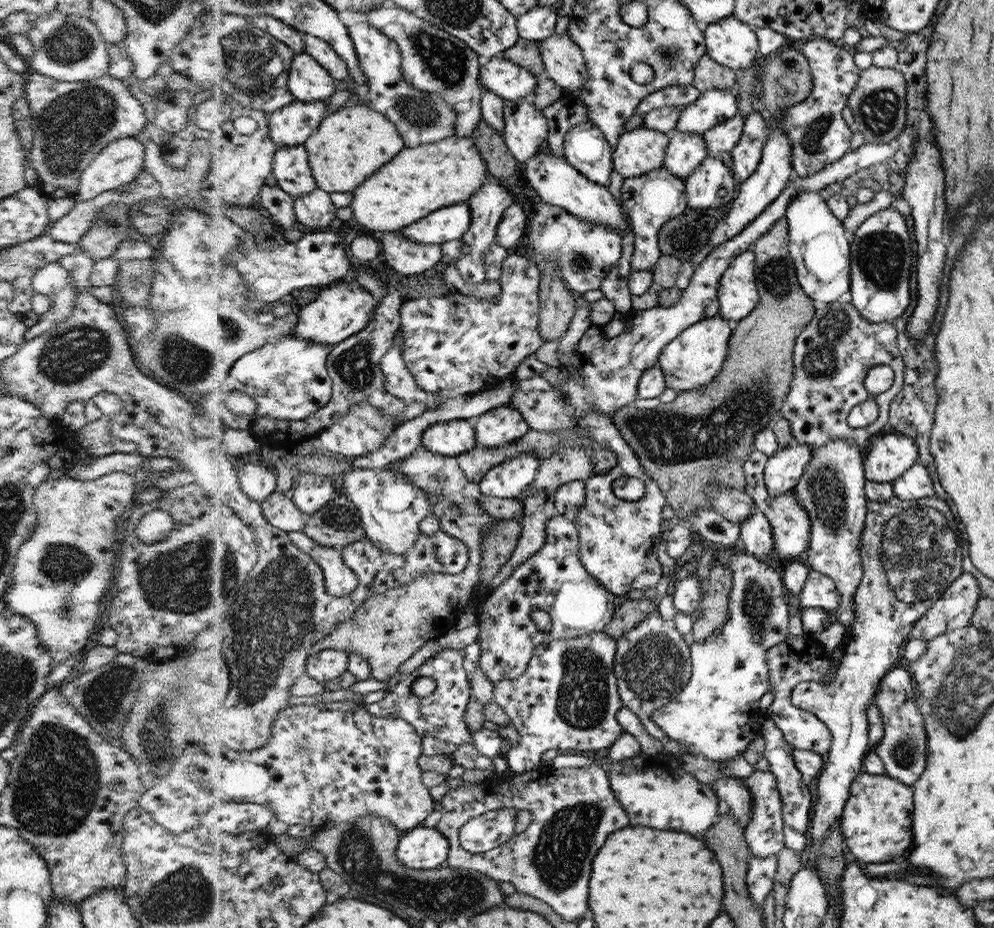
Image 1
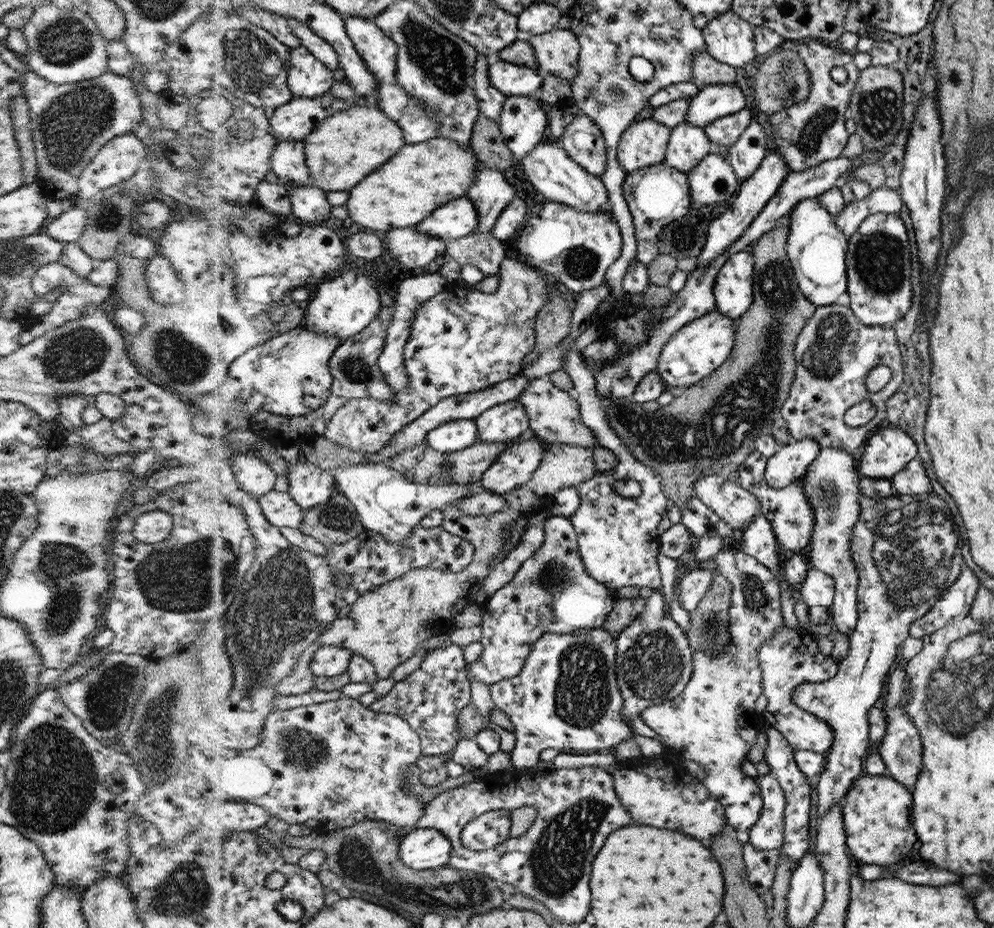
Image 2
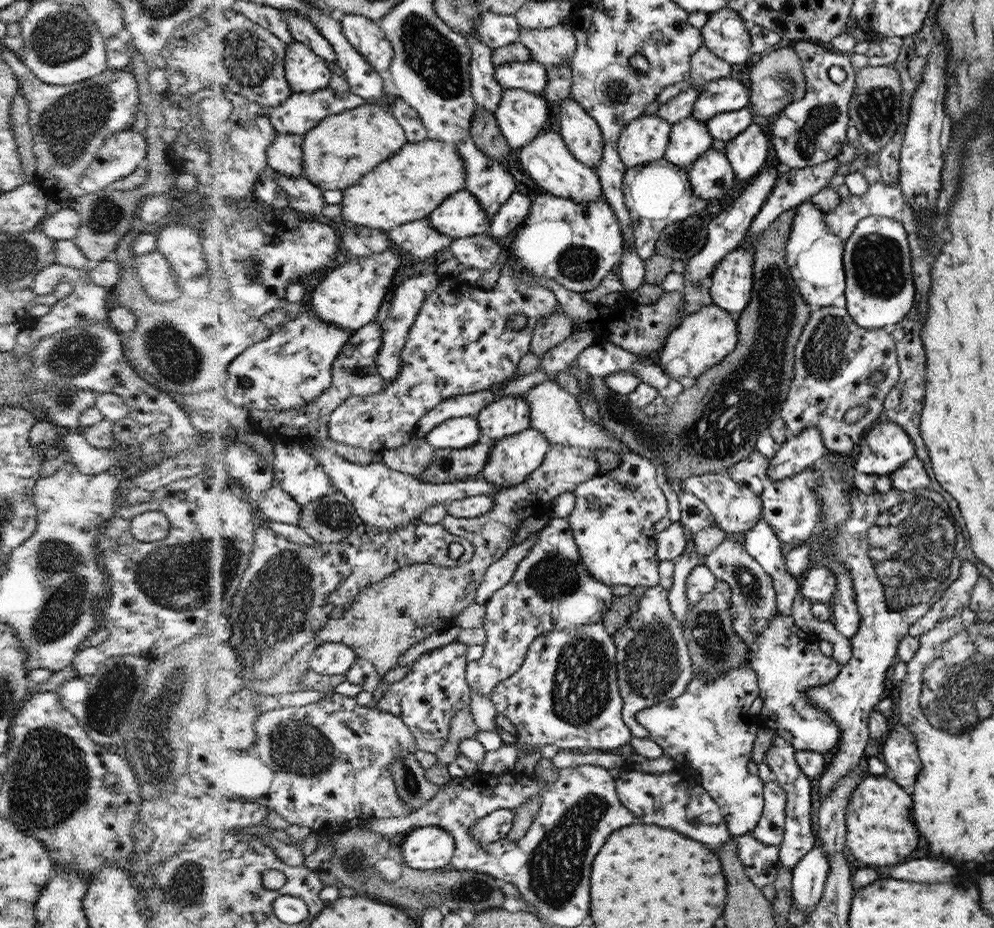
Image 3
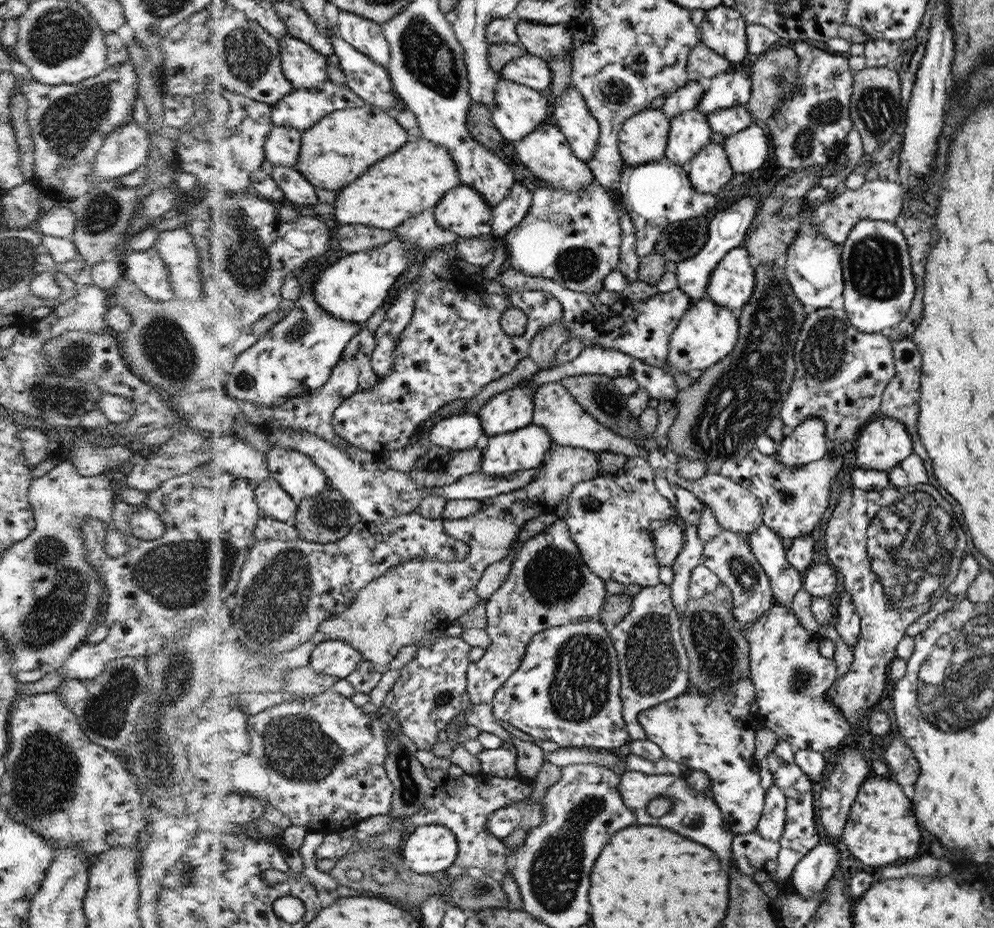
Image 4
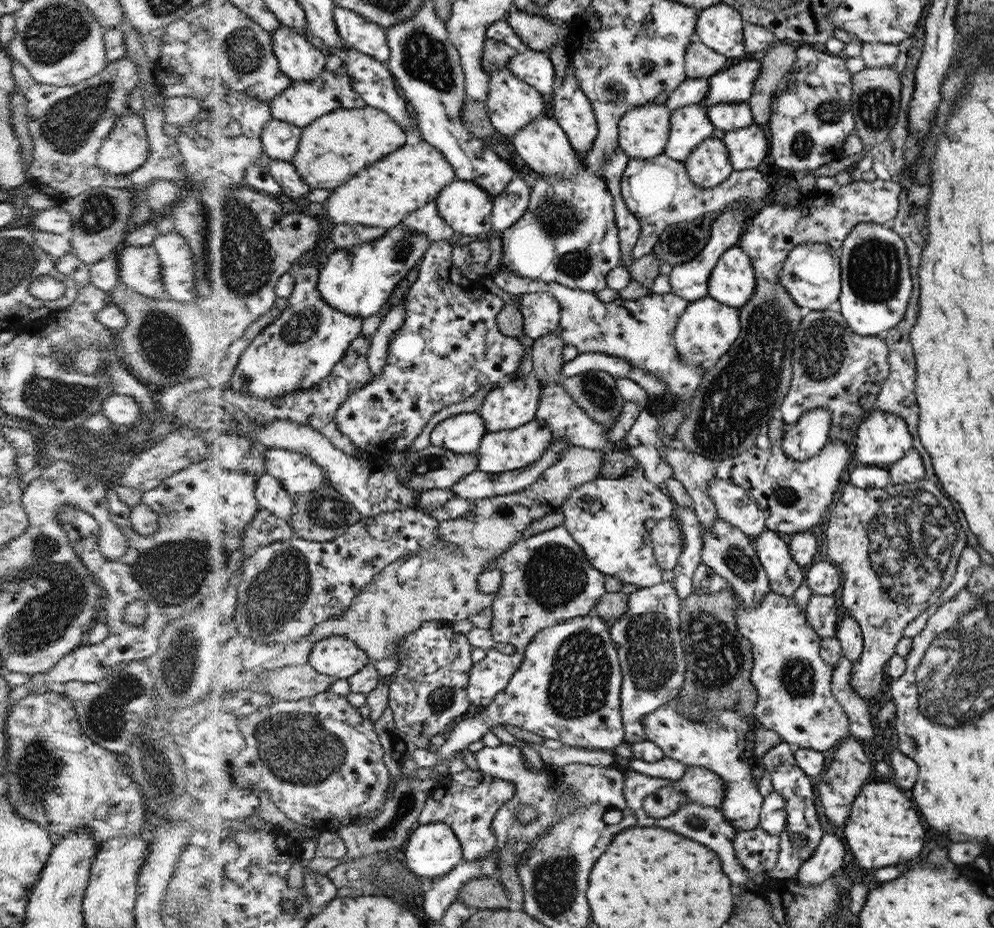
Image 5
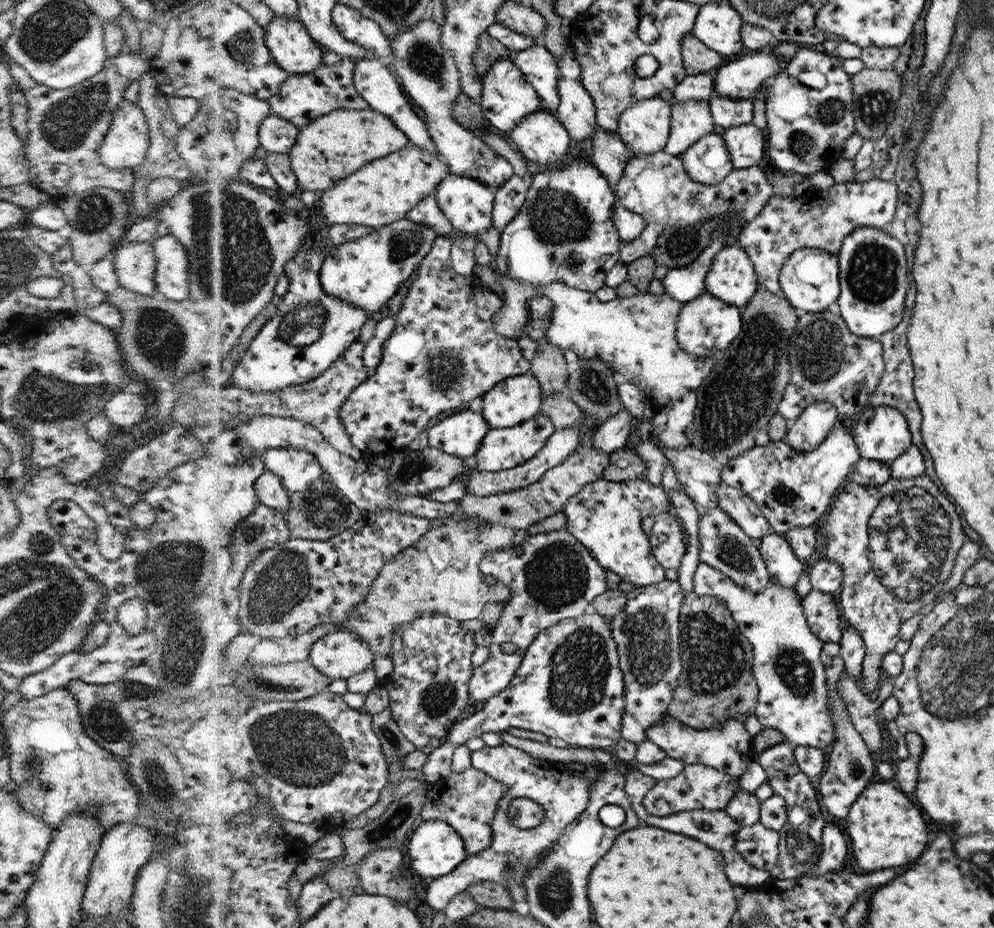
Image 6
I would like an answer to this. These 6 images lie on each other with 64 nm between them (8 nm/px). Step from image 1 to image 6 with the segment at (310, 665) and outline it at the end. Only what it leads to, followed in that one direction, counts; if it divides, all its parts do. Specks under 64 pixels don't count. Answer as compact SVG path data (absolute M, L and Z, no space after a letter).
M335 628L316 642L310 661L334 681L351 679L365 670L372 669L376 653L359 634L347 628Z

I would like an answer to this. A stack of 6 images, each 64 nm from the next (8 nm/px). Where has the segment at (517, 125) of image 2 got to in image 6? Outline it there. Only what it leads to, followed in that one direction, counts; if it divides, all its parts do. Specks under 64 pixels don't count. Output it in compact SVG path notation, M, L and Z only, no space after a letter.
M512 55L503 56L498 62L495 62L486 75L483 76L483 96L478 101L483 115L492 126L510 132L524 118L527 118L532 112L541 110L539 93L524 76L524 73L511 60Z

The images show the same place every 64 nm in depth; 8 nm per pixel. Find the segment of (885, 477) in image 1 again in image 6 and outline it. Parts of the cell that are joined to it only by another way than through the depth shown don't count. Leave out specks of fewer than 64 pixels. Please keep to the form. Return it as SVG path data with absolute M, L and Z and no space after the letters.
M870 406L865 408L860 421L856 423L853 429L853 436L860 450L860 456L866 460L879 460L891 464L895 458L907 451L907 448L914 443L914 437L911 434L910 426L903 412L898 408L891 406Z

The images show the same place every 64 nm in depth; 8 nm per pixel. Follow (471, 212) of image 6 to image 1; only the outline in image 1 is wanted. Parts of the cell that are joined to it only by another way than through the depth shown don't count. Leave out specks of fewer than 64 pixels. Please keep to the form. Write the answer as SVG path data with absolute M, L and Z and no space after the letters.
M470 201L461 202L433 212L401 232L412 242L423 244L444 244L460 241L471 226Z

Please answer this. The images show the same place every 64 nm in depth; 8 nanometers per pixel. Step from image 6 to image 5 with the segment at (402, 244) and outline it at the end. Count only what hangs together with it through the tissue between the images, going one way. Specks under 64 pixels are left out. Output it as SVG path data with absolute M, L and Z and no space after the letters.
M399 224L380 240L354 248L338 248L321 270L320 292L324 300L340 312L370 318L390 302L388 298L404 278L417 272L432 245L427 234L412 232L405 224Z

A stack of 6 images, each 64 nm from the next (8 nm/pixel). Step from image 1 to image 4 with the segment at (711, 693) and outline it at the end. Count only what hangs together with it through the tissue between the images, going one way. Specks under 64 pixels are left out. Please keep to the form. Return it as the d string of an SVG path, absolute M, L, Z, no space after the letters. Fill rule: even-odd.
M722 528L714 540L704 545L701 564L707 566L722 584L732 589L732 596L735 596L735 619L740 621L740 630L744 631L751 622L761 618L773 607L775 593L770 578L756 560L745 535ZM748 676L735 680L731 685L718 687L711 695L703 695L692 687L691 691L686 690L676 698L657 704L638 716L639 723L646 730L647 739L660 746L664 757L708 773L713 799L735 835L756 831L766 803L766 791L760 785L760 775L751 768L755 762L755 732L760 726L759 720L750 711L751 702L756 698L757 688Z

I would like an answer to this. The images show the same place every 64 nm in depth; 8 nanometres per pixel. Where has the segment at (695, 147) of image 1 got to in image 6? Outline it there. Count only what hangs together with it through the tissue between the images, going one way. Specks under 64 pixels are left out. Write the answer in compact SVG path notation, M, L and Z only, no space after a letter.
M679 100L671 108L671 138L664 152L681 157L703 136L715 130L708 100Z

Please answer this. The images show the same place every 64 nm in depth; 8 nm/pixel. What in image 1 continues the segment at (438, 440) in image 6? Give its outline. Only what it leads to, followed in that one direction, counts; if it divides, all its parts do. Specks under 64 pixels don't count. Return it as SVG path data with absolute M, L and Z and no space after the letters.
M466 420L440 422L424 432L423 446L444 456L460 456L477 445L475 428Z

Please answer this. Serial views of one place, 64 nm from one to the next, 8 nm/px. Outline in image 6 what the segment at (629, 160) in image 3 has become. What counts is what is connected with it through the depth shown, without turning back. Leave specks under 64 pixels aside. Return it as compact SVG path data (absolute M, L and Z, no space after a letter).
M656 96L637 102L619 116L617 133L634 154L655 154L667 146L672 104Z

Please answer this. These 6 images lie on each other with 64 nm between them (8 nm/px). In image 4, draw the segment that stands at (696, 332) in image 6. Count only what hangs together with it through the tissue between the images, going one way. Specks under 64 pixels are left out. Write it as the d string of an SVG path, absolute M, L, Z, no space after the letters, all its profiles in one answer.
M709 298L698 299L687 308L679 320L679 326L672 331L668 351L668 371L674 373L699 374L735 350L739 340L739 319L737 312L720 305Z

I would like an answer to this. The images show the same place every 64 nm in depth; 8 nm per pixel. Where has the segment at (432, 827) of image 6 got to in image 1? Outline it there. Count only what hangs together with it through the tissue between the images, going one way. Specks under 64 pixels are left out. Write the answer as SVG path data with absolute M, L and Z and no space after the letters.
M437 828L411 829L401 840L398 857L412 869L442 868L451 858L451 841Z

